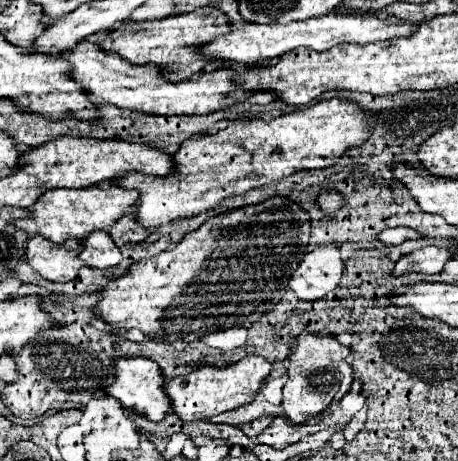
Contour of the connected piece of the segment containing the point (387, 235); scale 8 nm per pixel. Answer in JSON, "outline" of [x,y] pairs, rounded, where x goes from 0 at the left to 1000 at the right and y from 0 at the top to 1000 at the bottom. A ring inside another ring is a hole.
{"outline":[[[867,490],[867,495],[845,495],[845,499],[828,503],[823,516],[828,516],[841,534],[871,534],[871,529],[880,529],[884,521],[915,521],[915,516],[924,516],[924,508],[910,503],[910,499],[884,495],[884,490]]]}

